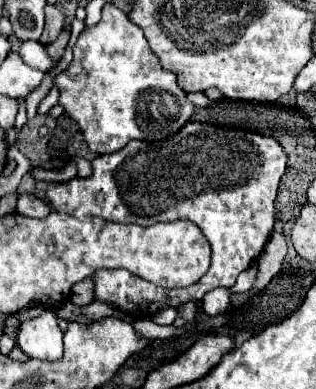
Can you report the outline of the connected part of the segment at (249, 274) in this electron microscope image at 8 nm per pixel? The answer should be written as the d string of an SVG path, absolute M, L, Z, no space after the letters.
M250 267L238 276L236 283L229 287L231 293L244 293L251 290L258 274L258 269L253 269L257 268Z

